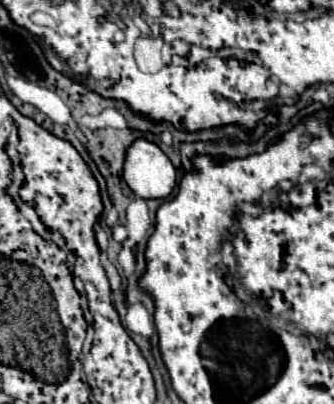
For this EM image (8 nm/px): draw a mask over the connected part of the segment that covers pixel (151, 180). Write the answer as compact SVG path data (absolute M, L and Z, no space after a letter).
M136 139L126 151L124 179L142 199L166 199L176 185L176 169L158 145Z

